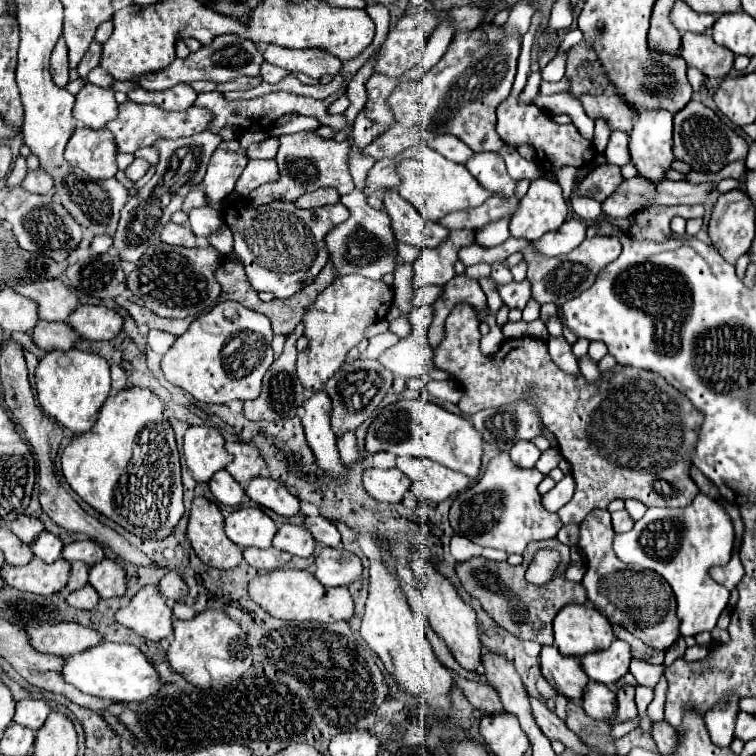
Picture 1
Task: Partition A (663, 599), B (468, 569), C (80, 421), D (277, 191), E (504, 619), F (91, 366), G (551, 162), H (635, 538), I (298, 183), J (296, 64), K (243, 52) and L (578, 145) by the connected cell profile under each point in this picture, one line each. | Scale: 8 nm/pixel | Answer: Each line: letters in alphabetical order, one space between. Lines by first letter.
A
B E
C F
D I
G L
H
J
K

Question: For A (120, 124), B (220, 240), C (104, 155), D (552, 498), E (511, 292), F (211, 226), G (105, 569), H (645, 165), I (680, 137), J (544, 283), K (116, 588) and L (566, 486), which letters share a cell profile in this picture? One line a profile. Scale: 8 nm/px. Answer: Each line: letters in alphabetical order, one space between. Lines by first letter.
A
B
C
D L
E
F
G K
H
I
J

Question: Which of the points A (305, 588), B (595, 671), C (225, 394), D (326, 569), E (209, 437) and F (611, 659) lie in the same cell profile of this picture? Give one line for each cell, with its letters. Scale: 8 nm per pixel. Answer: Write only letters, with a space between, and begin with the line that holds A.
A
B F
C
D
E

